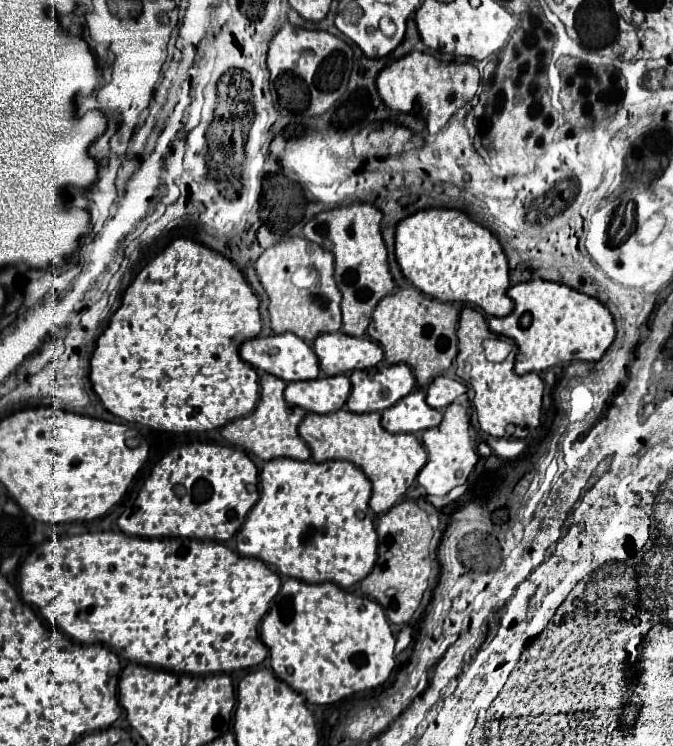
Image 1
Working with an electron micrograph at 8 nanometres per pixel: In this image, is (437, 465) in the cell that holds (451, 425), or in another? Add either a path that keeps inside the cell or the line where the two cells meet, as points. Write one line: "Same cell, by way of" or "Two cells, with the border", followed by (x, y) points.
Same cell, by way of (442, 454)

